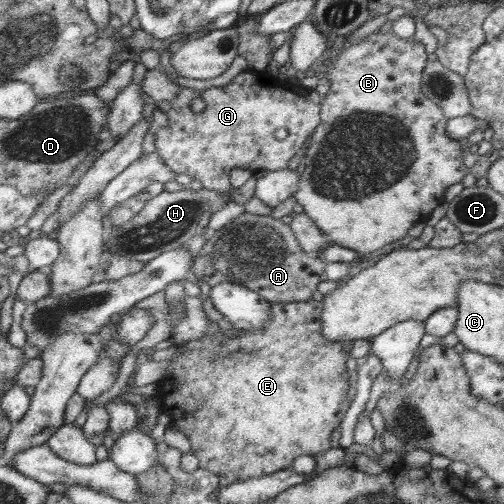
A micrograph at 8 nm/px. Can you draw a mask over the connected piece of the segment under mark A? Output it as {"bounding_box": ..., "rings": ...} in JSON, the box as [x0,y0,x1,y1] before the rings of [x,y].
{"bounding_box":[191,214,325,303],"rings":[[[242,214],[232,222],[228,222],[221,230],[208,229],[206,243],[196,256],[191,271],[199,280],[210,286],[221,282],[233,282],[248,287],[260,294],[269,303],[307,302],[312,299],[320,282],[320,274],[324,274],[325,262],[320,257],[306,253],[297,242],[290,225],[271,216],[256,216],[256,214]]]}

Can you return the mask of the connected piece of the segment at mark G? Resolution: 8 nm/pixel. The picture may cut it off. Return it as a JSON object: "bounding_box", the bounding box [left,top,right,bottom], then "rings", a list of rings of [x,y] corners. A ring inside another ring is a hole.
{"bounding_box":[142,66,322,199],"rings":[[[158,66],[147,69],[142,80],[143,90],[154,100],[154,104],[165,112],[169,118],[166,126],[155,126],[155,147],[164,165],[176,174],[186,174],[202,183],[204,189],[216,192],[224,199],[229,198],[231,183],[229,174],[233,169],[242,168],[250,171],[276,171],[288,167],[288,162],[300,151],[302,145],[320,124],[322,98],[315,90],[307,90],[291,80],[280,80],[263,71],[248,69],[232,79],[230,84],[204,90],[182,88]],[[201,96],[206,102],[202,112],[193,112],[190,108],[192,100]],[[278,128],[286,128],[288,136],[278,140],[275,136]]]}

